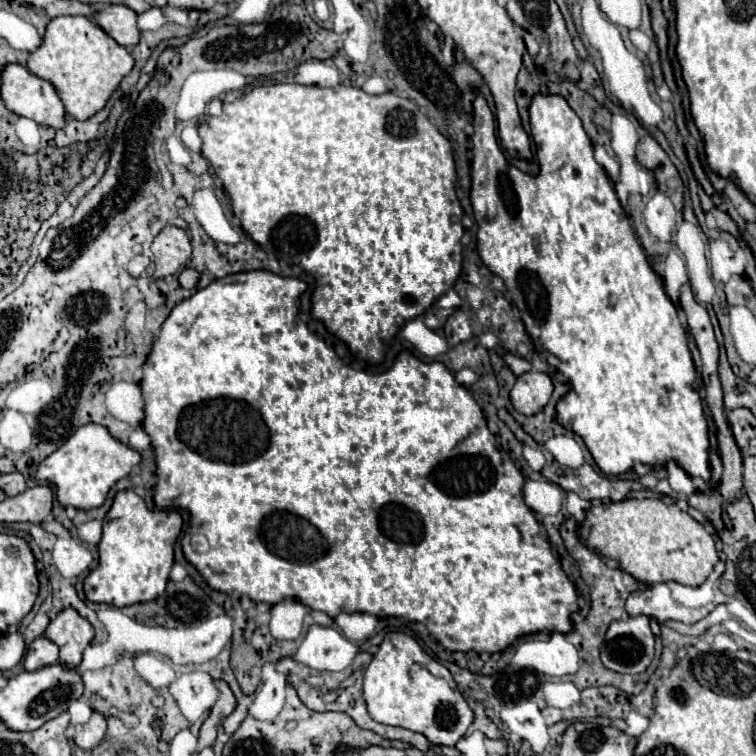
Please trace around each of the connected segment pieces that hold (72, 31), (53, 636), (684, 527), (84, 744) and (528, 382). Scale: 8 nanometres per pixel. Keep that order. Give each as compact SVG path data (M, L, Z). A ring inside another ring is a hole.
M84 15L52 19L46 27L42 45L28 57L28 69L50 81L56 87L66 111L80 121L90 119L106 105L132 67L134 57L130 51L118 45L102 27L98 27L98 23Z
M64 609L60 611L48 625L46 633L44 633L50 641L54 641L58 647L60 647L60 663L66 663L66 665L72 665L76 667L82 659L82 653L84 649L92 643L94 639L94 627L84 619L80 617L80 613L76 609Z
M626 499L610 505L594 503L578 533L590 549L620 561L622 571L640 583L676 581L700 587L720 561L716 543L704 525L678 505L666 505L660 499Z
M94 713L86 725L74 729L74 741L80 749L94 749L106 735L106 721L100 713Z
M528 371L516 379L510 391L512 405L522 415L534 415L542 411L554 391L554 385L546 373Z

